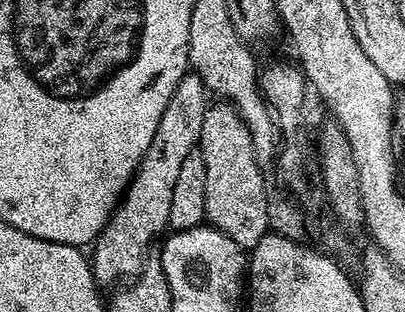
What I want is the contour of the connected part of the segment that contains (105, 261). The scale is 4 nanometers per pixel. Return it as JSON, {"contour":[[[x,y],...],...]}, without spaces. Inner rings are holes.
{"contour":[[[194,72],[184,74],[161,116],[161,124],[157,124],[157,132],[153,132],[153,144],[149,144],[114,214],[93,243],[89,261],[91,270],[95,273],[95,281],[100,287],[114,287],[138,278],[148,261],[147,249],[155,234],[168,229],[167,217],[169,204],[173,201],[173,187],[185,156],[189,156],[198,147],[201,124],[208,105],[207,85]]]}

